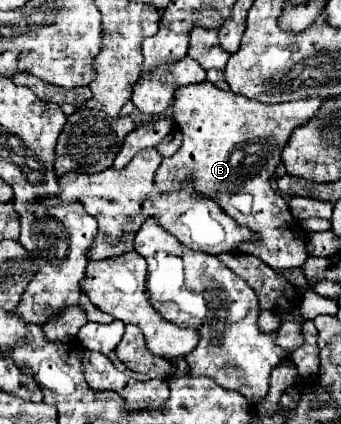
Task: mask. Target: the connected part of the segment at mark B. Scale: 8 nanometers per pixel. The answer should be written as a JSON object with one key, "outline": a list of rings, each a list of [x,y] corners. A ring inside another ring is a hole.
{"outline":[[[202,81],[198,85],[190,87],[180,87],[174,93],[174,121],[176,127],[182,131],[182,147],[170,157],[164,159],[164,163],[156,171],[156,187],[160,187],[162,193],[178,191],[186,181],[192,183],[194,189],[202,193],[202,197],[214,199],[222,211],[226,211],[238,225],[248,227],[258,235],[256,241],[246,241],[238,245],[240,253],[254,255],[262,259],[268,267],[274,271],[284,271],[284,269],[294,269],[300,267],[308,253],[306,253],[306,233],[296,227],[292,221],[288,203],[272,189],[270,179],[276,171],[276,165],[280,163],[280,151],[288,143],[292,131],[300,125],[304,125],[314,113],[320,109],[322,99],[300,99],[300,101],[290,101],[290,103],[278,103],[278,105],[264,105],[254,99],[236,95],[232,91],[222,91],[216,85]],[[240,195],[250,195],[250,205],[242,207],[238,201],[242,199]]]}

